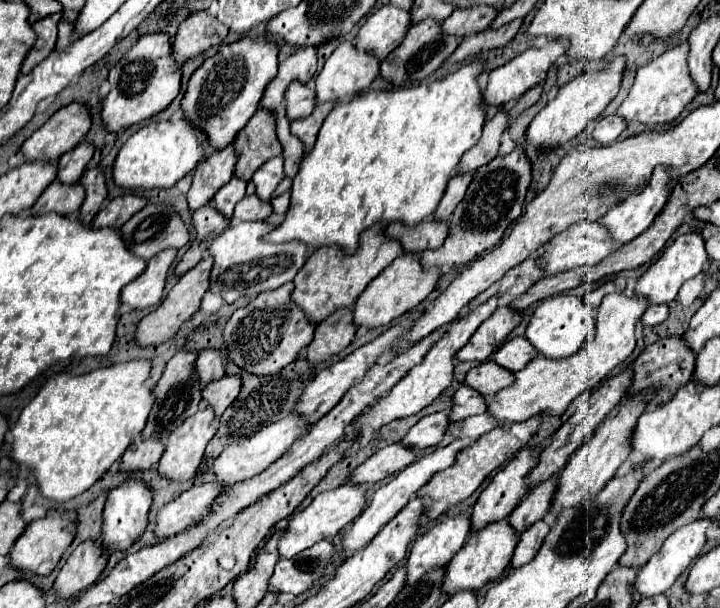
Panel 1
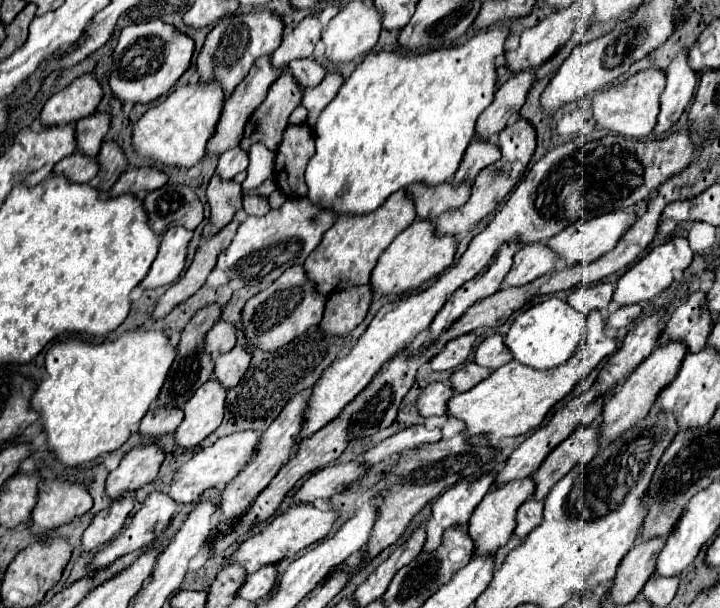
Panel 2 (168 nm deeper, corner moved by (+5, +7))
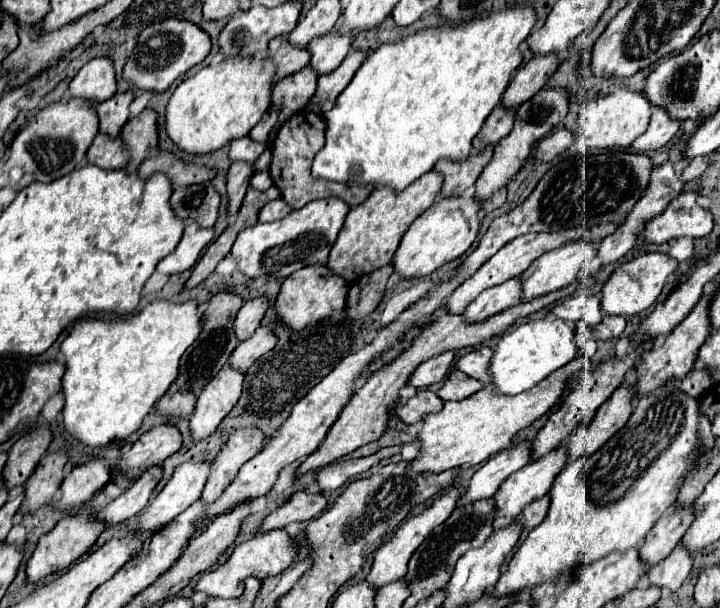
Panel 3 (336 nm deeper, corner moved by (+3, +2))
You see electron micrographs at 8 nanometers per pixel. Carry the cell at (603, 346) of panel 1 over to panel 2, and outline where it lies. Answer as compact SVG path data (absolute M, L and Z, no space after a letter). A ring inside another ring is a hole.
M592 310L586 316L586 334L584 340L578 344L574 356L566 360L562 366L536 370L530 366L520 364L518 360L508 362L506 366L494 370L486 380L476 384L472 390L454 394L448 404L448 416L456 416L466 422L466 436L486 436L480 444L498 446L504 436L518 436L524 434L546 418L550 408L560 402L564 396L572 392L576 382L590 374L606 356L612 356L618 350L618 340L606 334L606 314Z

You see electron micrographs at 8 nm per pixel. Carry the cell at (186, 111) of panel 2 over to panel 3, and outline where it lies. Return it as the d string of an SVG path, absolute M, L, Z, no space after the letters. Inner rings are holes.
M230 57L220 61L218 65L208 65L200 69L196 75L184 79L166 109L166 129L172 141L186 153L212 153L236 137L248 135L248 131L262 119L266 109L272 103L272 81L276 75L276 65L268 61L268 57Z

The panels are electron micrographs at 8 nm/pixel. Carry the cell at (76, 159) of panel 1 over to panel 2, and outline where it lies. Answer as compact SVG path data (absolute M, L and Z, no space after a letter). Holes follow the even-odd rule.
M92 114L76 122L76 152L84 156L96 156L102 144L102 138L108 132L110 118L108 114Z

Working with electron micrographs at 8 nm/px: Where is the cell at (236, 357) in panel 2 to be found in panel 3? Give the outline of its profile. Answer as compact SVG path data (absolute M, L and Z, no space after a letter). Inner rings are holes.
M260 325L252 337L248 337L246 341L242 341L234 349L234 353L230 357L230 365L236 367L236 369L240 369L240 371L246 371L258 357L262 357L264 353L268 353L276 345L276 341L278 341L276 333L270 327Z

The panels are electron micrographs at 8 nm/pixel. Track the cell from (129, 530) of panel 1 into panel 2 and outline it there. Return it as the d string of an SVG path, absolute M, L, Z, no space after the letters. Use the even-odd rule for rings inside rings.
M150 444L130 450L120 466L112 470L106 478L106 494L112 502L116 502L126 492L136 492L138 488L150 484L160 470L160 464L164 460L164 452Z

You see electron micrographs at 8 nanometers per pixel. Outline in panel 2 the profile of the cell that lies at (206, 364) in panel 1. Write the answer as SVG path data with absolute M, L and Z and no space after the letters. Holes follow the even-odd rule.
M218 320L210 332L206 334L206 340L204 340L204 350L206 354L210 356L216 356L216 354L226 354L234 348L236 344L236 332L234 332L234 326L228 324L228 322L222 322Z

